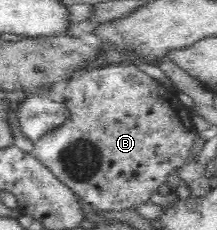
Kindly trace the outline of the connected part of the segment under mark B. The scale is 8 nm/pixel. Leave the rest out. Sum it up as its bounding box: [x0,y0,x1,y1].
[32,64,199,211]

